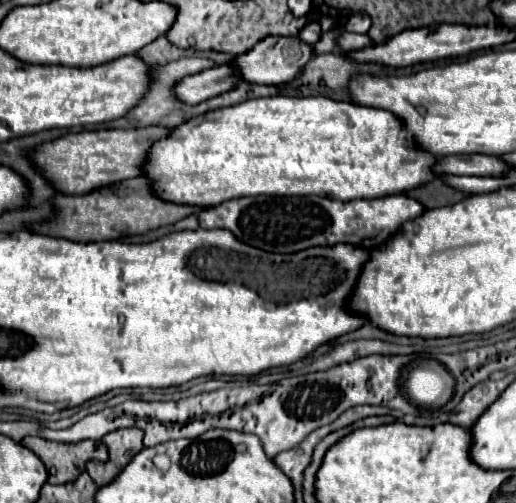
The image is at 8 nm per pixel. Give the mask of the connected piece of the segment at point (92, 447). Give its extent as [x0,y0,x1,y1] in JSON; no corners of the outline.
[22,436,100,484]

